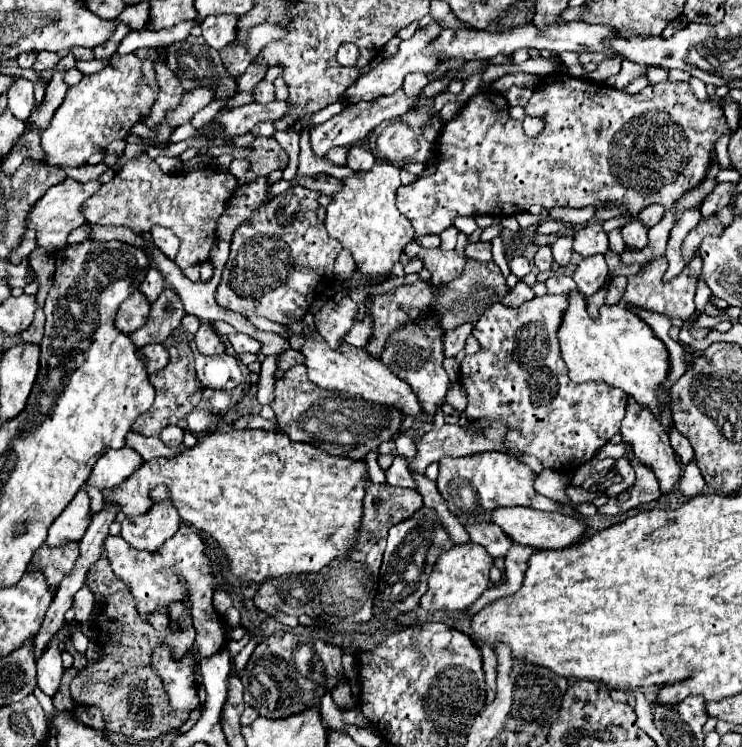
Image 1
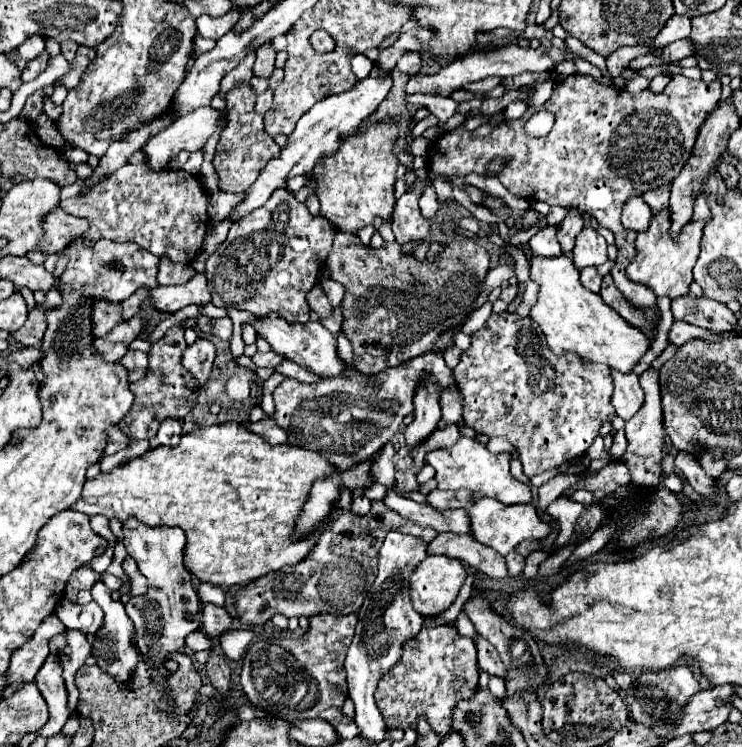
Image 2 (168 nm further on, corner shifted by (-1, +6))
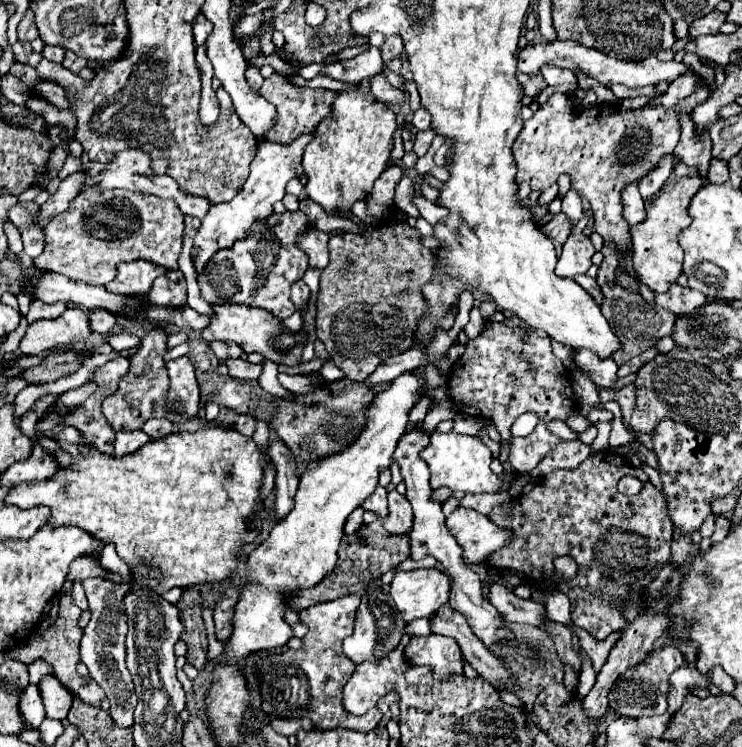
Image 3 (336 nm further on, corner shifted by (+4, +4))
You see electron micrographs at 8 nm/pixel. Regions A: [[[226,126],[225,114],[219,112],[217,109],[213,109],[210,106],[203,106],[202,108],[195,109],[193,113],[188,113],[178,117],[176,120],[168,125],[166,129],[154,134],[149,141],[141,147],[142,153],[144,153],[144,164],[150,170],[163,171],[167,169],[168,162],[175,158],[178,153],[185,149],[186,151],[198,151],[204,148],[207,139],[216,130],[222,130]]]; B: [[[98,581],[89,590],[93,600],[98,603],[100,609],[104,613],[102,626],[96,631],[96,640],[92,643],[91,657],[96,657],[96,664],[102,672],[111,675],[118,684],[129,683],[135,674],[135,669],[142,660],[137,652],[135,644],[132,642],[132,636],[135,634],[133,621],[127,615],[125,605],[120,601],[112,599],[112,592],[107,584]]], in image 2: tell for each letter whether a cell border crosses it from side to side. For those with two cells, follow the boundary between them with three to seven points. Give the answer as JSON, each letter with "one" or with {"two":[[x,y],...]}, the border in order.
{"A":"one","B":"one"}

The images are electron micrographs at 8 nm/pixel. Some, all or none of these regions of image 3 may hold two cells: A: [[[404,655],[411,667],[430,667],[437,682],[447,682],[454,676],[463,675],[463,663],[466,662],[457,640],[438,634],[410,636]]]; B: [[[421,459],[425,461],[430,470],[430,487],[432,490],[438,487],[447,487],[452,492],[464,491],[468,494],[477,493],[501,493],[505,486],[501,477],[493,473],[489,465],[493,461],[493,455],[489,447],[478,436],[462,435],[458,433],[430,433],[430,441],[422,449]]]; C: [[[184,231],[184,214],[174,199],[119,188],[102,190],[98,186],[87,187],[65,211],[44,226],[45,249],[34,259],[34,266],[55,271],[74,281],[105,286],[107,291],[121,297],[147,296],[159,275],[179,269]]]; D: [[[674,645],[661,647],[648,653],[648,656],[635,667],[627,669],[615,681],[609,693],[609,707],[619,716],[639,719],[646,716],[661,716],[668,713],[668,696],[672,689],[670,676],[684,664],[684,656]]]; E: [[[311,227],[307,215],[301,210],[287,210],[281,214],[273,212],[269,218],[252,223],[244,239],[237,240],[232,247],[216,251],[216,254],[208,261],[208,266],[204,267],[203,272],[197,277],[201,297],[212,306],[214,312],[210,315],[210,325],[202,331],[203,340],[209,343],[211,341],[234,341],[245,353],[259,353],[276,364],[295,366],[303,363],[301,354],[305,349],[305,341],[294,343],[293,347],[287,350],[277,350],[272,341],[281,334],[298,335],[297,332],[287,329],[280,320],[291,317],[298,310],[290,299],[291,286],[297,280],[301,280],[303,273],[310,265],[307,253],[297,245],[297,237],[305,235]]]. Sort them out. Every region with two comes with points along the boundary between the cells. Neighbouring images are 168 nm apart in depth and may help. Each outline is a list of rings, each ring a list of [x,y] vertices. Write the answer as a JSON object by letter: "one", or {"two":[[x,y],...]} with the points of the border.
{"A":"one","B":"one","C":{"two":[[166,270],[162,266],[143,258],[121,261],[115,268],[115,274],[105,285]]},"D":"one","E":{"two":[[212,306],[220,303],[244,303],[259,306],[268,310],[279,320]]}}

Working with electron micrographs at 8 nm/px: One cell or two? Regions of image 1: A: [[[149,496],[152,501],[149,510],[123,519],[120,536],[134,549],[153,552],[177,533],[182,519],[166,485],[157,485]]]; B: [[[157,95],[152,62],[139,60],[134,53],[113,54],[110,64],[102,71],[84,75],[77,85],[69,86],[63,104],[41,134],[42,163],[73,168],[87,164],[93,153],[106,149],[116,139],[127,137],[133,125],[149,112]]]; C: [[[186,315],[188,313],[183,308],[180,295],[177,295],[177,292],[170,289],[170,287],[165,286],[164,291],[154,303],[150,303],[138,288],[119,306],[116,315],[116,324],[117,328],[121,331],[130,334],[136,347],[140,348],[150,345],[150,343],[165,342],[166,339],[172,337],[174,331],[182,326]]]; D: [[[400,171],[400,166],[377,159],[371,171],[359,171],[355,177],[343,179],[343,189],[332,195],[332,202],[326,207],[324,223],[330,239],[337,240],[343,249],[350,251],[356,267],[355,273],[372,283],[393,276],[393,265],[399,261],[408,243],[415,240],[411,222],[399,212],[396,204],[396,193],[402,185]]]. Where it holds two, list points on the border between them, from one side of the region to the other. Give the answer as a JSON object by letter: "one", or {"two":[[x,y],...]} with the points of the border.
{"A":"one","B":"one","C":{"two":[[152,303],[147,321],[130,334]]},"D":"one"}

